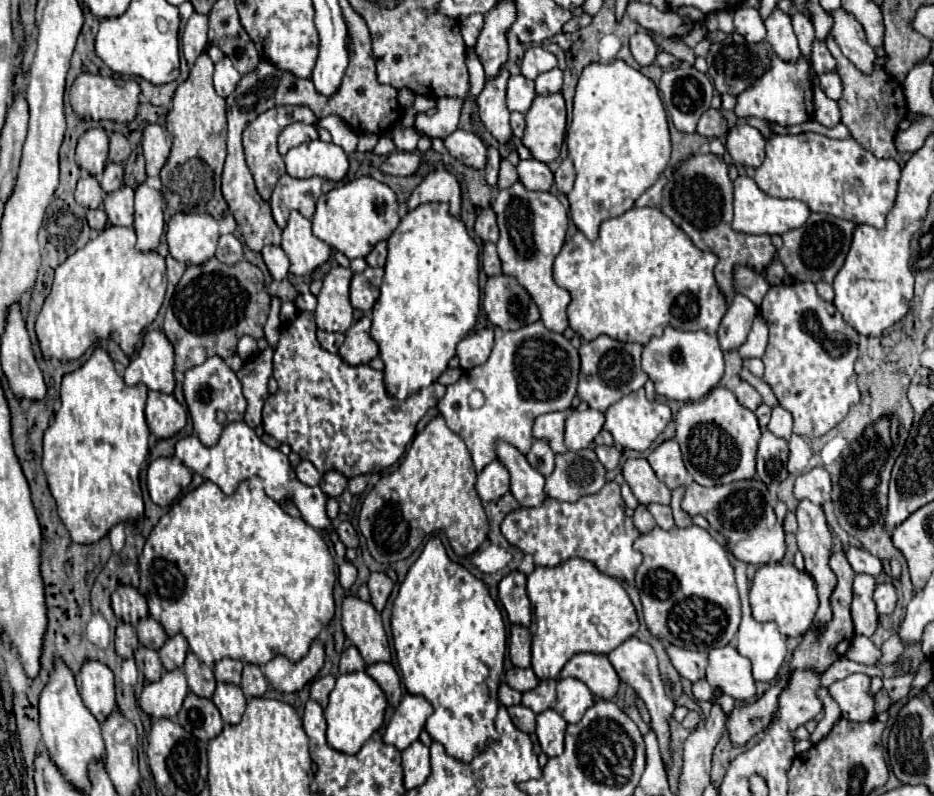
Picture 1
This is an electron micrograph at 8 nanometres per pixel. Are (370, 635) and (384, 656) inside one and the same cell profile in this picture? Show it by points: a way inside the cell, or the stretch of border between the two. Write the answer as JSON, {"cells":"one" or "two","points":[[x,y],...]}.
{"cells":"one","points":[[373,646]]}

